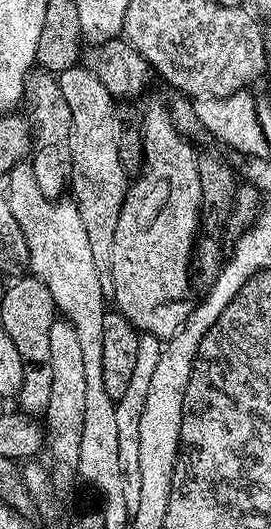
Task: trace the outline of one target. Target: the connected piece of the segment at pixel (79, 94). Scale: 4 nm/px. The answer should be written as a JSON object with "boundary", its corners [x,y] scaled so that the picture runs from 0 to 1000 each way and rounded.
{"boundary":[[[280,123],[214,136],[225,176],[255,191],[269,214],[262,246],[262,342],[258,367],[314,418],[314,440],[328,440],[328,463],[343,471],[343,493],[373,520],[384,560],[421,560],[410,522],[410,473],[417,433],[432,433],[432,410],[446,410],[446,388],[469,371],[476,327],[454,316],[439,287],[439,234],[446,217],[424,212],[432,189],[387,168],[376,153],[314,123]]]}

